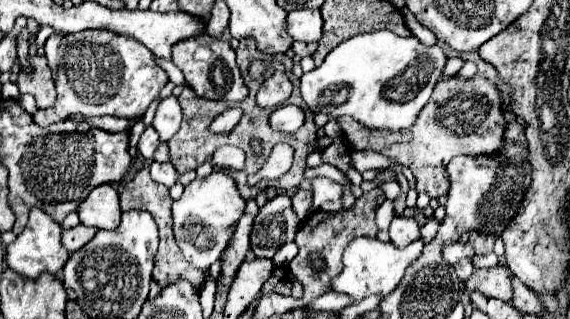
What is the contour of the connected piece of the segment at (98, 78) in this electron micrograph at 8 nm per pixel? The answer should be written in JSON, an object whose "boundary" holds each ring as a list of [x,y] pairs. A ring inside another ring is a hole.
{"boundary":[[[87,29],[87,31],[79,31],[79,33],[71,33],[71,35],[53,33],[45,43],[45,55],[47,55],[49,67],[53,71],[57,99],[49,107],[51,113],[35,113],[33,115],[35,123],[39,123],[41,127],[63,121],[69,115],[85,115],[85,117],[113,115],[113,117],[125,117],[125,119],[143,115],[147,111],[147,107],[151,105],[151,101],[159,95],[159,91],[169,81],[167,73],[157,65],[155,55],[143,43],[139,43],[137,39],[133,39],[129,35],[119,35],[119,33],[105,31],[105,29]]]}

